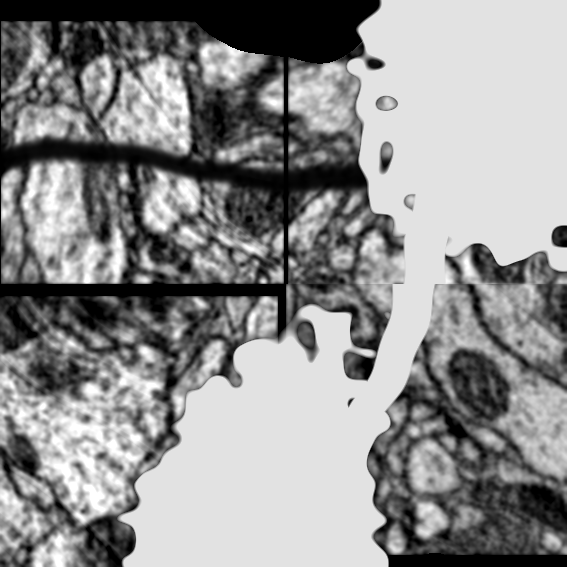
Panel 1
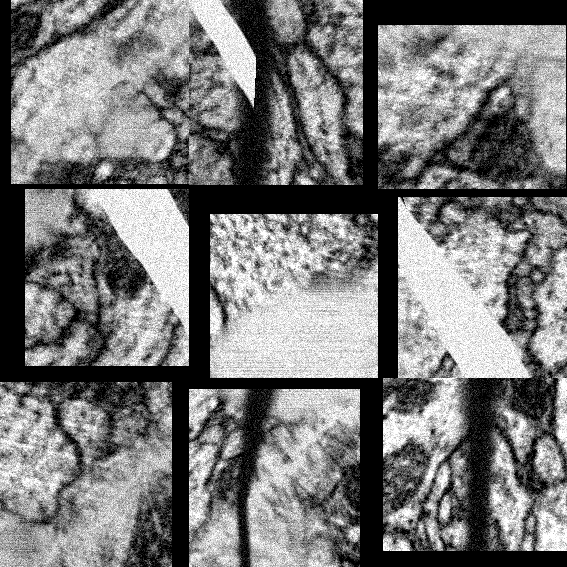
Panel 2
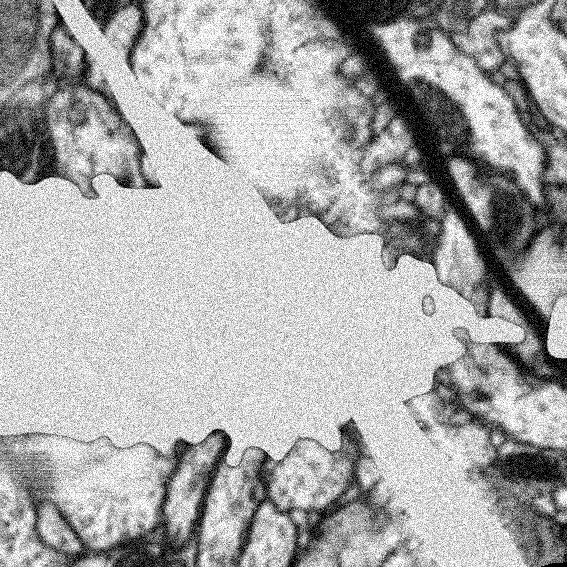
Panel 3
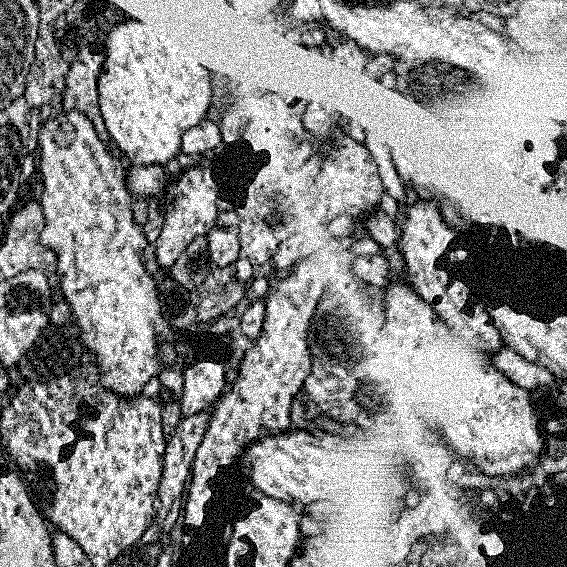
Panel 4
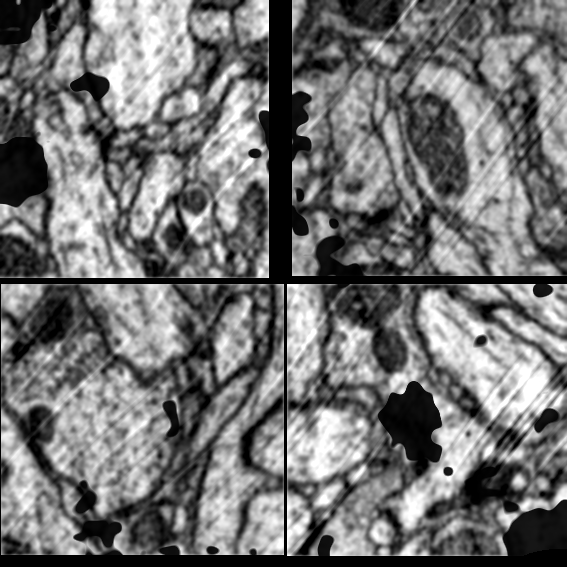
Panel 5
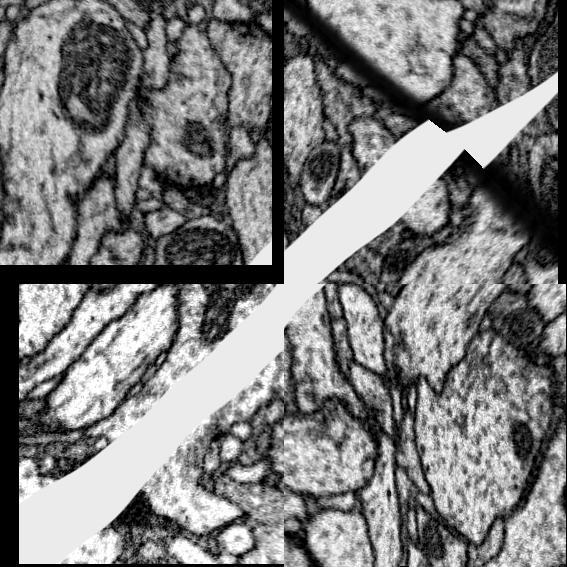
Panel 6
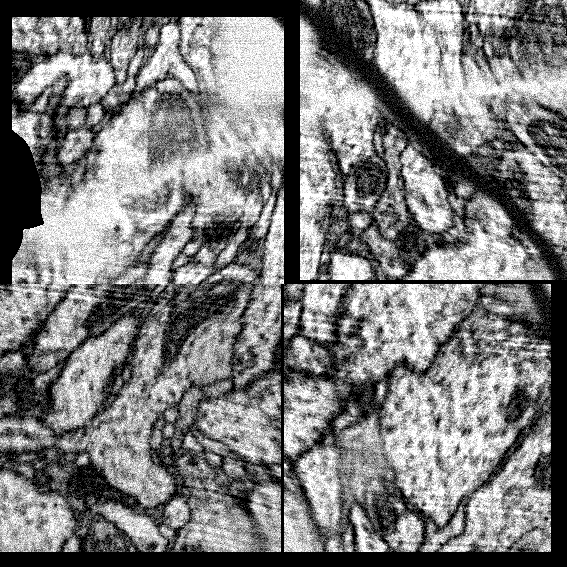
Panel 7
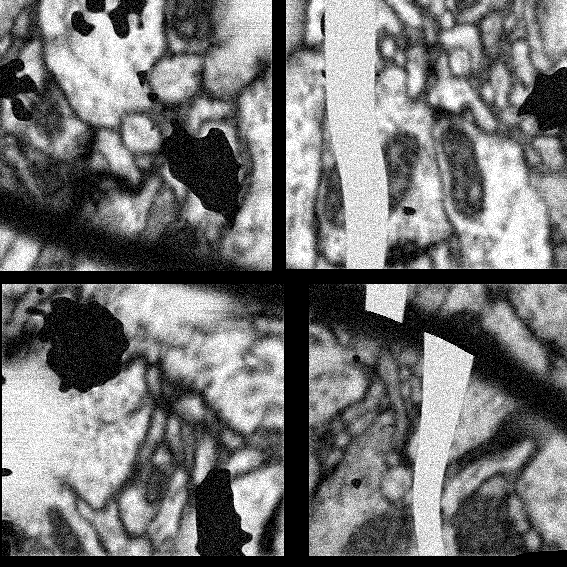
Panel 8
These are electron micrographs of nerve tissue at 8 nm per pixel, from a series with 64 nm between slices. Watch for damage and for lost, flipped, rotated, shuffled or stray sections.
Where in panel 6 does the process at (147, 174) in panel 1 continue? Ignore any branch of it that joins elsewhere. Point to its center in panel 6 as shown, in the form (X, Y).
(423, 208)

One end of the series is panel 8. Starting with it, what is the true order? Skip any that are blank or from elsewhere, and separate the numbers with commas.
8, 7, 6, 5, 4, 3, 2, 1

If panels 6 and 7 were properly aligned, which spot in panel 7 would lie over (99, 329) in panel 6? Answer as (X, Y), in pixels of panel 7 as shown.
(79, 337)

